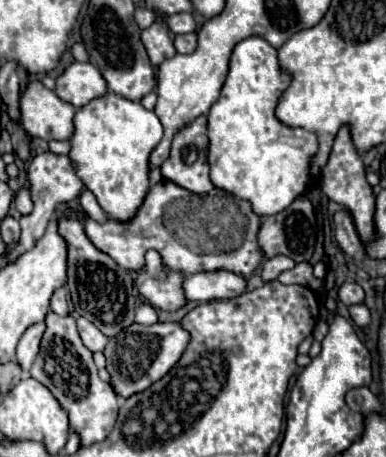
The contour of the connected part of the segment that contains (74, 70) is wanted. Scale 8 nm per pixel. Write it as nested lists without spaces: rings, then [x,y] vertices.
[[[73,62],[69,64],[63,74],[55,80],[55,94],[63,100],[73,104],[75,108],[85,106],[97,96],[107,92],[107,84],[101,72],[89,62]]]

